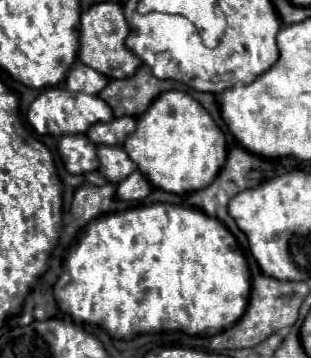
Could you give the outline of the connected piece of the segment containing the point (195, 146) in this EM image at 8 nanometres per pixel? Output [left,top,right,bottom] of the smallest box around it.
[124,92,226,194]

